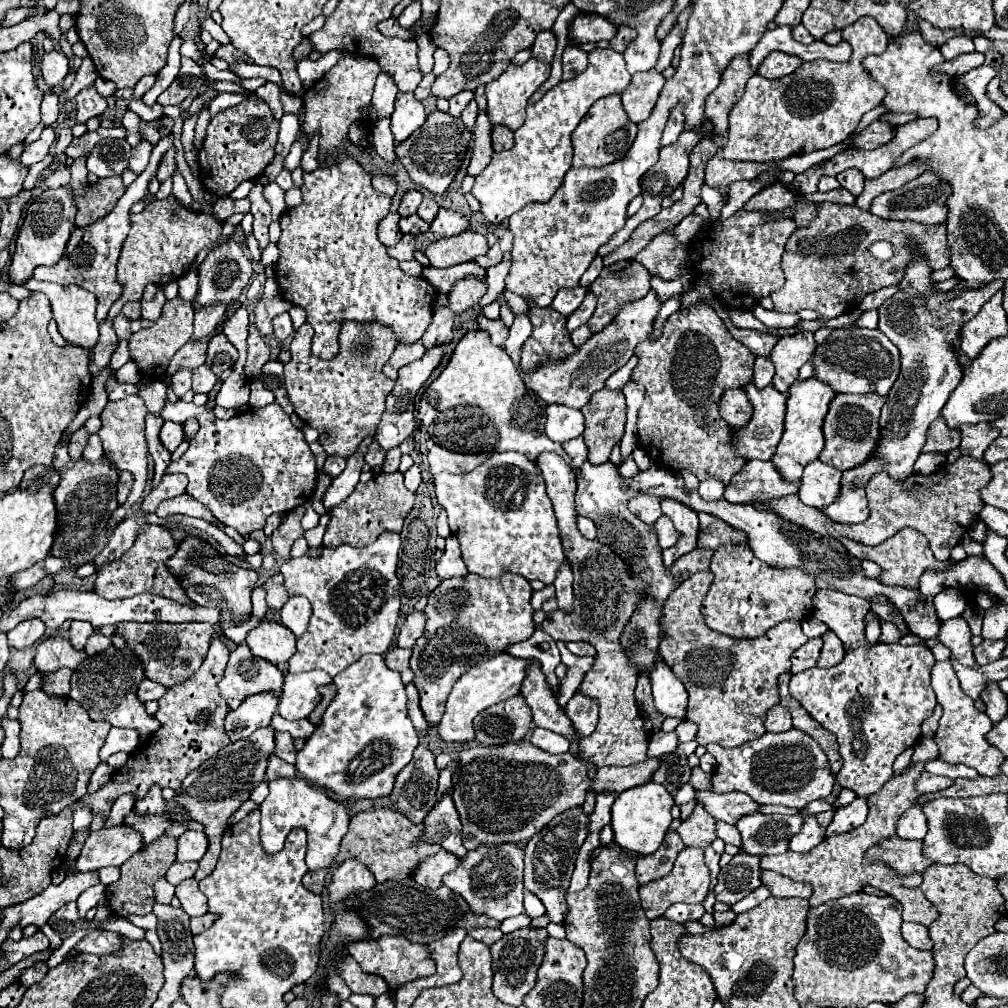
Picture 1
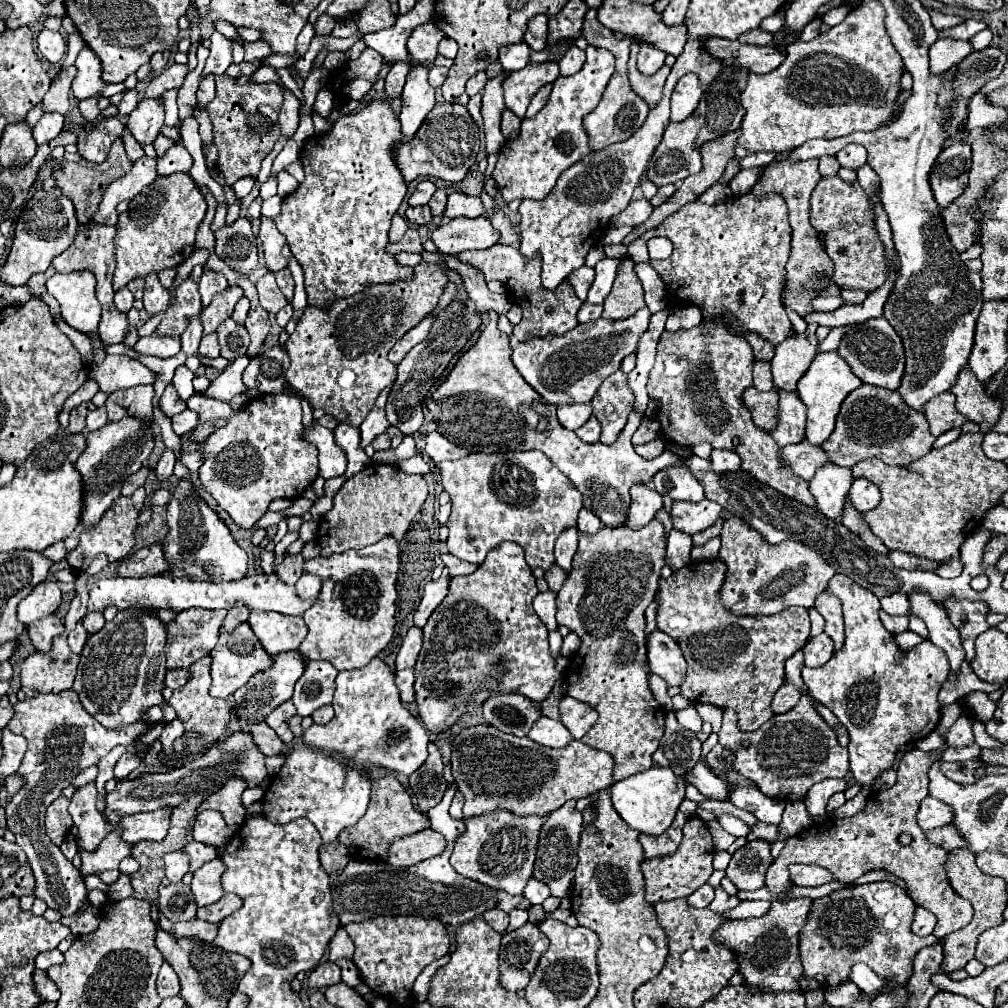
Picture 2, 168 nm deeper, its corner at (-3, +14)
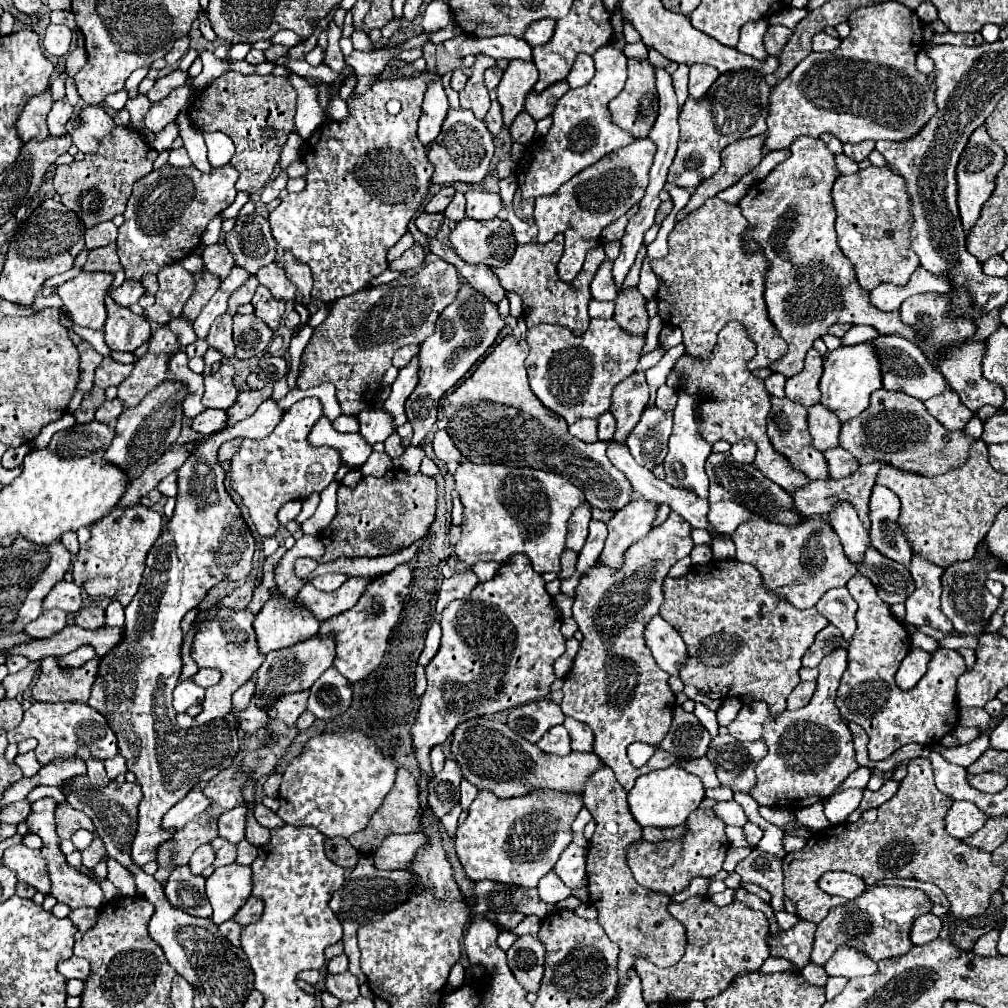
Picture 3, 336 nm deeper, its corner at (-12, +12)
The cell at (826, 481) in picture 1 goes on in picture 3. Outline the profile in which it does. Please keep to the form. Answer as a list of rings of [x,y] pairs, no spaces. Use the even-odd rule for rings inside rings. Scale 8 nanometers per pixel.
[[[838,501],[828,511],[828,519],[832,523],[832,529],[838,533],[844,553],[850,561],[860,563],[864,559],[864,551],[870,545],[868,531],[862,527],[856,509],[848,501]]]

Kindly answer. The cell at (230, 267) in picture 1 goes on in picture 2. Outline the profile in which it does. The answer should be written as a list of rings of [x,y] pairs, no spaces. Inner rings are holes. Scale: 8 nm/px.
[[[239,217],[233,225],[227,225],[215,233],[215,253],[235,271],[239,273],[249,273],[251,269],[257,267],[257,241],[251,229],[251,223],[247,217]]]

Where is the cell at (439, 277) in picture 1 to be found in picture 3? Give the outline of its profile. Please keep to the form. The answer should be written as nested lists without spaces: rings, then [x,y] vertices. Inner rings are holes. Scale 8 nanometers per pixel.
[[[556,235],[550,243],[540,245],[540,243],[526,243],[518,245],[512,259],[504,267],[494,267],[492,271],[498,275],[502,287],[506,291],[514,291],[522,297],[524,303],[524,319],[528,329],[538,325],[538,323],[556,323],[562,327],[568,327],[574,335],[580,335],[588,329],[588,303],[590,303],[590,281],[600,267],[600,263],[606,259],[602,247],[594,247],[588,251],[584,267],[580,275],[572,283],[562,283],[556,273],[558,259],[562,257],[562,235]]]

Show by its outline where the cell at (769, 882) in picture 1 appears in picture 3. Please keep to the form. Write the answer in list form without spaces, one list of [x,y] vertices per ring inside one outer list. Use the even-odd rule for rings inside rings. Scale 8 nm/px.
[[[828,871],[826,875],[820,877],[818,881],[818,887],[830,895],[840,895],[844,899],[854,899],[858,897],[864,889],[866,889],[866,883],[852,875],[852,873],[836,873],[836,871]]]

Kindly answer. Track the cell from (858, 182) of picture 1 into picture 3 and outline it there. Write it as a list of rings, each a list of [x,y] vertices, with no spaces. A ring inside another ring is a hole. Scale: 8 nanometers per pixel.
[[[864,141],[864,143],[858,143],[858,145],[844,145],[844,155],[848,155],[856,163],[868,159],[868,155],[872,151],[874,151],[874,141]]]

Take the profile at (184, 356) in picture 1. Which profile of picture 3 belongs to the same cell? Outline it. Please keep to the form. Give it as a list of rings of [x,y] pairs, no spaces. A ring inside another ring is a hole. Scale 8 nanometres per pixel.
[[[252,277],[252,279],[248,279],[240,289],[236,289],[236,291],[232,293],[232,297],[228,299],[228,313],[230,313],[230,315],[236,315],[236,311],[238,311],[240,305],[250,303],[250,301],[252,301],[252,295],[254,295],[254,291],[256,291],[256,287],[258,287],[258,279]]]

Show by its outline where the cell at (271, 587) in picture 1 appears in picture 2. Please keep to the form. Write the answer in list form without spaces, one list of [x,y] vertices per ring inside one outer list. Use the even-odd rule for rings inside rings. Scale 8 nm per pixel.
[[[285,555],[285,559],[277,565],[275,573],[287,585],[295,585],[297,579],[303,575],[303,563],[305,563],[303,555]]]

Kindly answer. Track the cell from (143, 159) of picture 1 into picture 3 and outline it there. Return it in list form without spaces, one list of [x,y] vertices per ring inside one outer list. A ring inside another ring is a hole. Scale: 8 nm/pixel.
[[[182,85],[178,89],[174,89],[166,99],[152,103],[148,113],[144,115],[144,127],[150,133],[160,133],[168,123],[172,123],[176,119],[176,115],[186,109],[192,101],[192,91],[188,85]]]

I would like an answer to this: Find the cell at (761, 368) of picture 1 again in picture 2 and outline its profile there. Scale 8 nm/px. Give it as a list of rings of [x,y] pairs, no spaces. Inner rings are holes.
[[[757,361],[753,367],[753,387],[759,391],[769,391],[773,385],[771,381],[771,363]]]

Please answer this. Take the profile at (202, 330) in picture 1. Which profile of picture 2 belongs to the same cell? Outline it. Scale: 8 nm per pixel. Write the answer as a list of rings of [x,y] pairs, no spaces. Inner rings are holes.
[[[203,267],[203,275],[199,279],[199,291],[201,291],[203,307],[207,307],[207,303],[211,303],[211,297],[215,293],[221,293],[225,287],[227,287],[227,279],[221,273],[217,273],[209,267]]]

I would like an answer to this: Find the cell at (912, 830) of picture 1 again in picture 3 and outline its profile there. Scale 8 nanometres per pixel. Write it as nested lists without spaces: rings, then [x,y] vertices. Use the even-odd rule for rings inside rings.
[[[954,801],[946,813],[946,831],[956,839],[966,839],[984,827],[986,815],[968,801]]]

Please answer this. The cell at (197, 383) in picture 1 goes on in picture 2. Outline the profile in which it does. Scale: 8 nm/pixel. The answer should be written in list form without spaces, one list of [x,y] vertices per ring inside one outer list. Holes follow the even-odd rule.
[[[209,333],[201,339],[199,345],[199,353],[207,355],[207,357],[219,357],[219,341],[217,341],[217,333]]]

